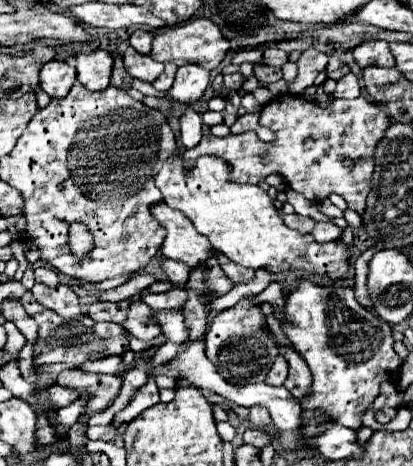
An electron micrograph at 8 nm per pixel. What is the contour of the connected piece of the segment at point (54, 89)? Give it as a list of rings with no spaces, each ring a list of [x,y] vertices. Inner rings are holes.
[[[49,61],[41,69],[41,89],[49,97],[65,97],[77,79],[75,67],[65,61]]]

